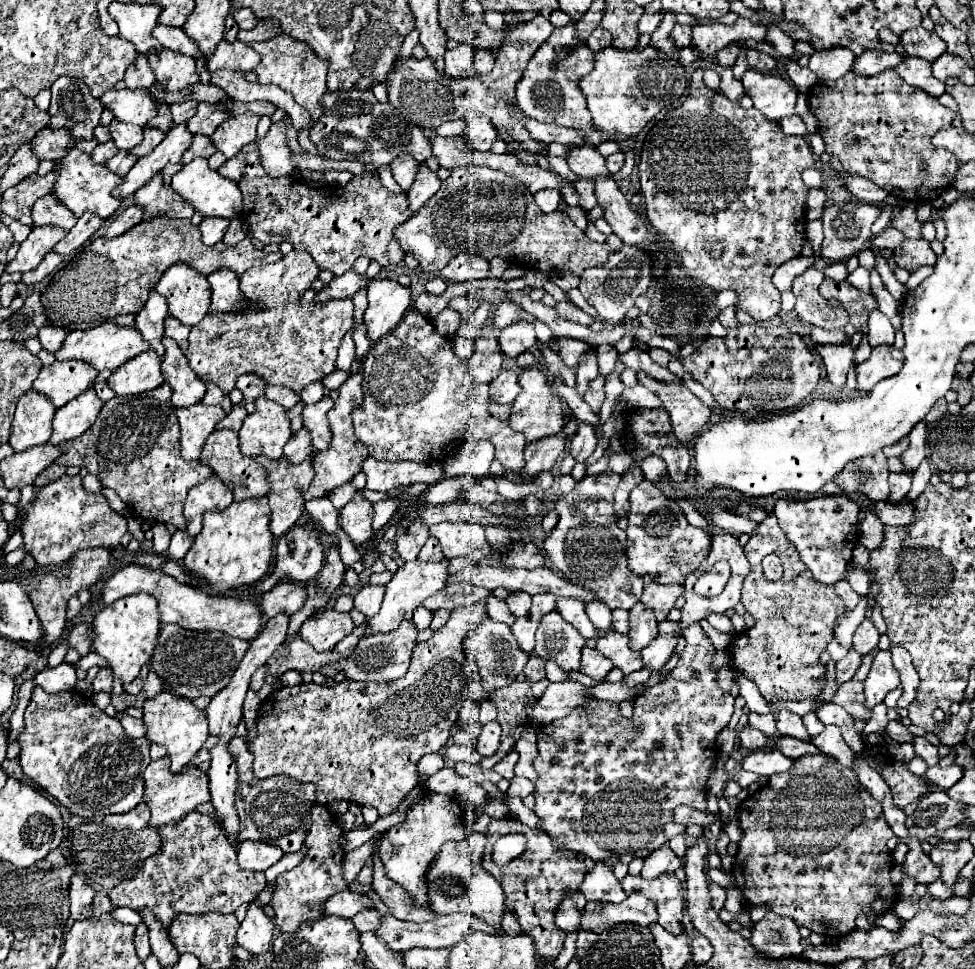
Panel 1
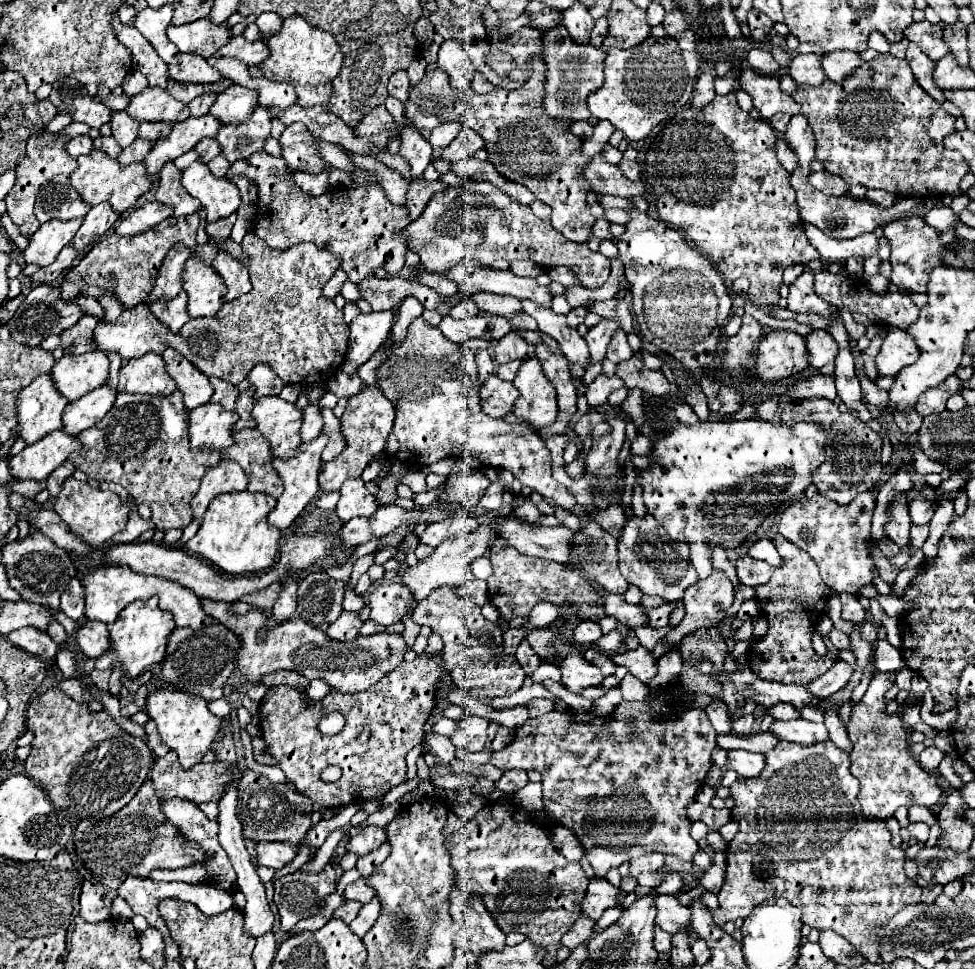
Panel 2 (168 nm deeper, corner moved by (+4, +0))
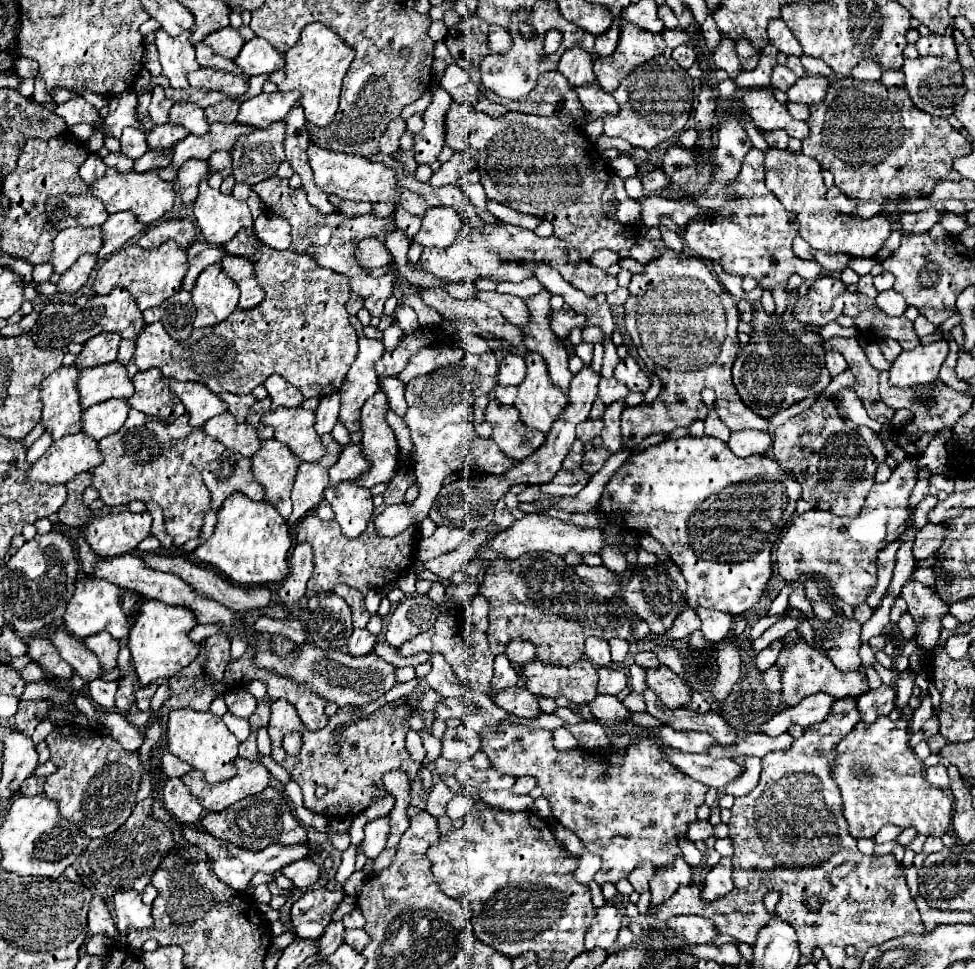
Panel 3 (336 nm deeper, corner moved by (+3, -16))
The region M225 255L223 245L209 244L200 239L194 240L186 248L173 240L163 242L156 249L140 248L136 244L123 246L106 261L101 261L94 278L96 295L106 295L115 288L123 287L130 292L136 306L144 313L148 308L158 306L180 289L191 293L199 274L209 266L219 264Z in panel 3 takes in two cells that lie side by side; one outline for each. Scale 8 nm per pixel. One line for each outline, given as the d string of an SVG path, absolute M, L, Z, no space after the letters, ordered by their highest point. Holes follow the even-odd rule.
M200 239L194 240L191 245L186 247L186 252L188 266L181 289L191 293L199 274L209 266L219 264L225 252L223 245L209 244Z
M173 240L163 242L156 249L140 248L136 244L123 246L106 261L101 261L94 278L96 295L106 295L115 288L123 287L130 292L136 306L144 313L148 308L158 306L182 287L182 280L187 272L186 248Z

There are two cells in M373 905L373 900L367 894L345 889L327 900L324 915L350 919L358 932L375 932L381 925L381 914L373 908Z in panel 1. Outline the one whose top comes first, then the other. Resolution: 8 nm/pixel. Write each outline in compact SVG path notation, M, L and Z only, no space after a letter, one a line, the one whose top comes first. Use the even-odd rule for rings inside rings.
M345 889L327 900L324 915L350 919L359 915L359 912L366 911L366 909L374 909L373 905L373 900L367 894L359 894Z
M366 909L359 912L359 915L350 918L358 932L373 931L381 925L381 914L376 909Z

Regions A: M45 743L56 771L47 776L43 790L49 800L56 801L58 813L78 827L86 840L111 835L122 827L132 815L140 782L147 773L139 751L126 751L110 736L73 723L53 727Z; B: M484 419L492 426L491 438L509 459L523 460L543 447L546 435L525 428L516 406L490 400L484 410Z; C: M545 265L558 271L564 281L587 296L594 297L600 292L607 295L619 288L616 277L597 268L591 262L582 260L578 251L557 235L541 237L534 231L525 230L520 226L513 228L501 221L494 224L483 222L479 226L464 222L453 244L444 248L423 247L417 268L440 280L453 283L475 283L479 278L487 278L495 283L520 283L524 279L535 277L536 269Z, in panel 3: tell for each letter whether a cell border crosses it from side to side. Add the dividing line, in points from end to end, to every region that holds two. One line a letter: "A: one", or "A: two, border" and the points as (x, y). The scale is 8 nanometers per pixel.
A: one
B: one
C: one

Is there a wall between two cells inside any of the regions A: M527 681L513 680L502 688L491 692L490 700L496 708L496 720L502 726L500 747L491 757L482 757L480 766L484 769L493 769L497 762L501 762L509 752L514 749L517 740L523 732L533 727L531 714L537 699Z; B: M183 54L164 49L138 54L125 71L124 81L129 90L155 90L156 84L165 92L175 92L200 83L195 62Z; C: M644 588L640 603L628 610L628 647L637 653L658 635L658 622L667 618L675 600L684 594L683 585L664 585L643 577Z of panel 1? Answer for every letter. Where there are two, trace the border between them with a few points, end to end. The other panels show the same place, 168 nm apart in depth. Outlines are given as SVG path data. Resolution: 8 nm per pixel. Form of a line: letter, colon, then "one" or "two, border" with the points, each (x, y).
A: one
B: two, border (146, 55), (148, 66), (156, 83)
C: two, border (639, 603), (646, 606), (654, 614), (657, 622)

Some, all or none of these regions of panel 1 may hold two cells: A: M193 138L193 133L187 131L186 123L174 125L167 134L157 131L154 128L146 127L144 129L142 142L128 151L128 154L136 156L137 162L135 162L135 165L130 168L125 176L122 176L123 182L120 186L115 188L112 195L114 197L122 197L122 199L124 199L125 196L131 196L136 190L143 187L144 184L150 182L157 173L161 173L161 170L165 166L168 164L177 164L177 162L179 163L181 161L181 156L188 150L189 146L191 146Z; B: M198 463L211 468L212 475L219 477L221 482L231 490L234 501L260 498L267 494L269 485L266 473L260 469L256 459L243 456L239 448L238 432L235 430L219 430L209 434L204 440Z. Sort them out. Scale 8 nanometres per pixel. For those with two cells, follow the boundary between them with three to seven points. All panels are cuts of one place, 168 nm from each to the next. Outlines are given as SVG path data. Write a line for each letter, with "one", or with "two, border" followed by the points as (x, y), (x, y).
A: two, border (166, 134), (153, 149), (137, 159)
B: one

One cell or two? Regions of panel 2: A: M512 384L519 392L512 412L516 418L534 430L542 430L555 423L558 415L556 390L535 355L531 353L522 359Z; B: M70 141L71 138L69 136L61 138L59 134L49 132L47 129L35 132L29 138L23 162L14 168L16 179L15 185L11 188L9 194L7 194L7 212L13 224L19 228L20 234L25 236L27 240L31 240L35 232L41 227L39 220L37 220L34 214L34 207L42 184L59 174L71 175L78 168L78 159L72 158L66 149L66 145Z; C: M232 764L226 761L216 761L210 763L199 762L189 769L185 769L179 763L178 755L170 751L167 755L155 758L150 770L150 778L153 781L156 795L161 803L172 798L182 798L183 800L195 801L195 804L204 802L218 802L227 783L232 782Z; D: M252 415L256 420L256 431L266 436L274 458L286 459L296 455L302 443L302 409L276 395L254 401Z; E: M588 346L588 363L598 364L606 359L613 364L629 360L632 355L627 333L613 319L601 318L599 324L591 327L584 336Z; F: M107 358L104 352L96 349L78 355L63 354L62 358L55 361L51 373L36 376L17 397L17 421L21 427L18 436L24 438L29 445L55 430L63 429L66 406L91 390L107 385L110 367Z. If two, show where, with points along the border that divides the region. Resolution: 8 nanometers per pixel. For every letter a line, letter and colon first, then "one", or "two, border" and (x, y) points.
A: one
B: one
C: one
D: one
E: two, border (619, 328), (610, 337), (605, 353), (606, 358)
F: two, border (50, 373), (56, 388), (69, 402)

